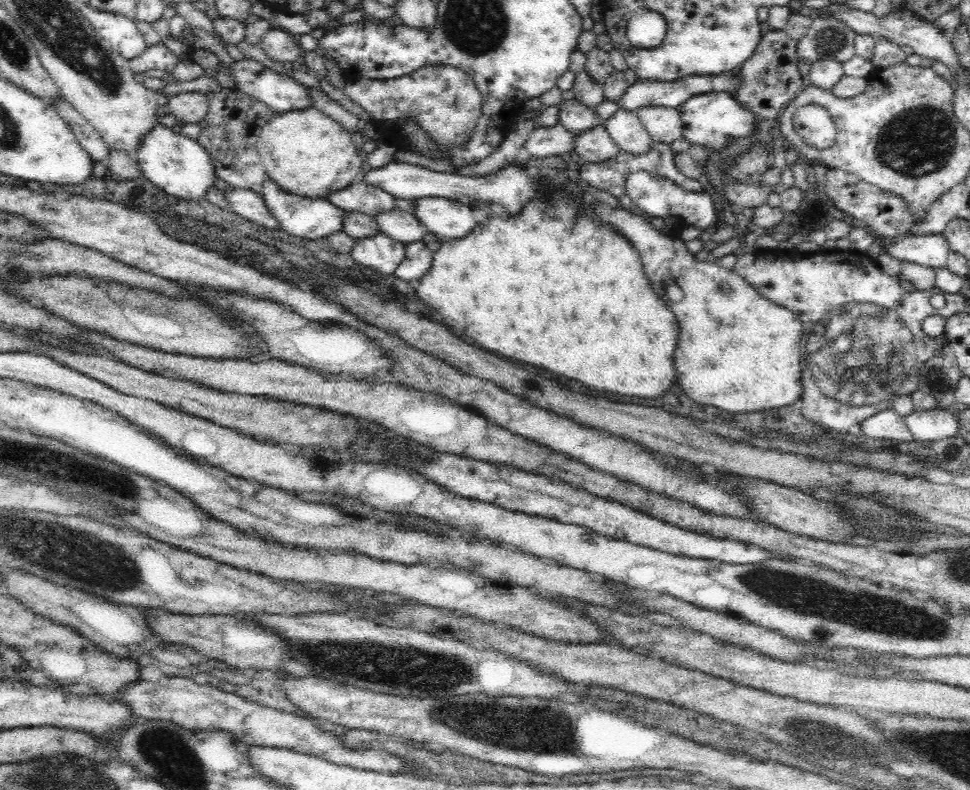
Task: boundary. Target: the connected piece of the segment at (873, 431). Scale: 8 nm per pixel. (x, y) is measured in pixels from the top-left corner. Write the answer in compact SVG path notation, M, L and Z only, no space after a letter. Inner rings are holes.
M894 408L882 410L880 414L874 414L872 418L864 420L864 424L860 424L860 434L874 438L874 440L878 438L892 440L894 444L914 442L912 432L904 426L904 418L900 418Z

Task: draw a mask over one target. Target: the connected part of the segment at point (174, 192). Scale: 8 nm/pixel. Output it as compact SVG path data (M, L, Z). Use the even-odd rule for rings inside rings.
M160 122L150 130L148 136L144 136L136 154L140 174L146 176L152 184L160 186L170 196L178 196L184 200L206 198L206 190L214 186L214 180L218 178L210 162L210 154L208 150L204 150L204 146L200 146L196 140L190 140L182 132L176 132L174 128L162 126Z

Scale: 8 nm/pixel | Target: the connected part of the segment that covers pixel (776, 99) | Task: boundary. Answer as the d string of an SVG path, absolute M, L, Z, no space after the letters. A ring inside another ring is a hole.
M766 28L754 54L740 66L738 72L740 72L742 84L738 86L738 92L734 94L734 98L746 110L750 110L758 120L778 120L784 108L806 90L808 82L802 78L798 70L800 60L796 56L796 46L798 46L798 40L788 36L784 30L780 32L780 30Z

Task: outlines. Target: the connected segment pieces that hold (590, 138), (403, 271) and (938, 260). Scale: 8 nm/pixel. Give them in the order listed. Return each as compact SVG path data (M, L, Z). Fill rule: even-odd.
M594 126L586 132L576 134L574 152L582 162L590 164L604 164L608 160L616 160L620 146L612 140L606 126Z
M418 240L414 244L406 246L406 258L400 262L400 266L394 270L394 276L398 276L400 280L418 284L418 280L430 270L432 266L432 250L428 250L428 246Z
M942 234L924 236L904 236L886 244L884 252L900 262L914 262L926 268L944 268L948 264L948 254L952 252L948 240Z

